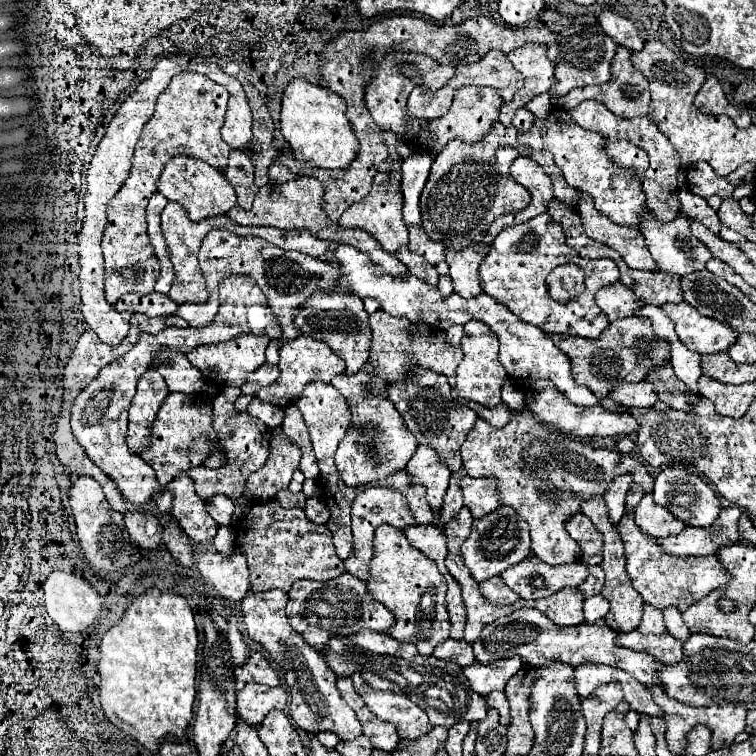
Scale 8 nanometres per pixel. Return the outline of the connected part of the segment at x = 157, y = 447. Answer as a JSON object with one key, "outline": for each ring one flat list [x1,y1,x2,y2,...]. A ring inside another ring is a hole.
{"outline":[[169,393,153,421,151,445,143,449,139,457,155,469,157,481,165,485,177,473,199,467,209,453,209,441,217,441,211,425,211,401,205,399,205,395]]}

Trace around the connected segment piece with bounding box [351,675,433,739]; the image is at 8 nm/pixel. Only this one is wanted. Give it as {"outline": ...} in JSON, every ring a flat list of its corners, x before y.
{"outline":[[353,675,353,687,363,697,365,705,371,709,371,713,387,723,393,723,397,727,399,739,419,739,425,735,433,725,427,719,427,713,409,701,409,697,401,693,391,691,377,691,373,687,367,687,367,683]]}

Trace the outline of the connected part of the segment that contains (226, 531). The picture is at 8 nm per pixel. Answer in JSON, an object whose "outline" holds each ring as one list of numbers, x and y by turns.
{"outline":[[219,527,215,539,213,539,213,547,217,553,221,553,223,557,231,557,233,555,233,527]]}

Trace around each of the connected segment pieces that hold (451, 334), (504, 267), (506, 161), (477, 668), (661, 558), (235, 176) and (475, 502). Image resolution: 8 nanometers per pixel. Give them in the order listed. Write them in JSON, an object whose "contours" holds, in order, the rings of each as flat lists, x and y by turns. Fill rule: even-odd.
{"contours":[[[453,325,453,327,449,327,445,333,447,333,445,343,447,343,449,347,457,347,457,345,461,343,461,337,463,337,463,325]],[[537,215,523,225,505,227,493,241,491,251,481,261,481,283,483,291,491,295,495,301,503,303,513,311,521,321,531,323,545,333,563,333,563,335,579,335,579,337,599,337,607,327,607,315,597,307,595,293,601,287,609,287,619,281,619,269,611,259,585,259,575,249,565,245,563,227,549,215],[563,263,575,263,585,269,585,291,571,299,565,305,553,301,547,293,545,279,547,275]],[[499,147,499,149,497,149,497,166,502,176,509,174,511,163,519,155,518,151,512,147]],[[511,657,505,661,493,661,489,665,483,663,475,663,475,665,467,665,463,667,463,673,467,677,467,681,471,683,471,689,475,693,479,693,481,697,487,697,491,691,499,689,503,691,507,681,523,667,521,659]],[[633,511,625,513,625,519,621,521,621,527,617,527,623,545,625,545,625,559,627,559,627,575,633,581,635,591,643,597,645,603,665,609,675,607,681,613,687,611,695,601,703,599,709,591,721,589,731,581,729,571,721,565,721,561,715,555,707,557,673,557,665,555,655,543,653,537,639,531,639,527,633,523]],[[233,149,229,155,229,165,225,167,223,175,235,187,239,205,245,211,249,211,253,197,259,191,259,187,255,185,255,179,253,179,253,163,251,163,249,155,243,153,241,149]],[[465,475,461,477,461,489,465,497,465,507,471,511,473,519,485,517,499,507,497,483,493,479,475,479]]]}

